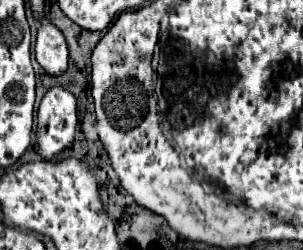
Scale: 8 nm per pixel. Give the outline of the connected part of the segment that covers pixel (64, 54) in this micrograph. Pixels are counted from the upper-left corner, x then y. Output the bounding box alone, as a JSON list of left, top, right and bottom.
[36,20,68,76]

